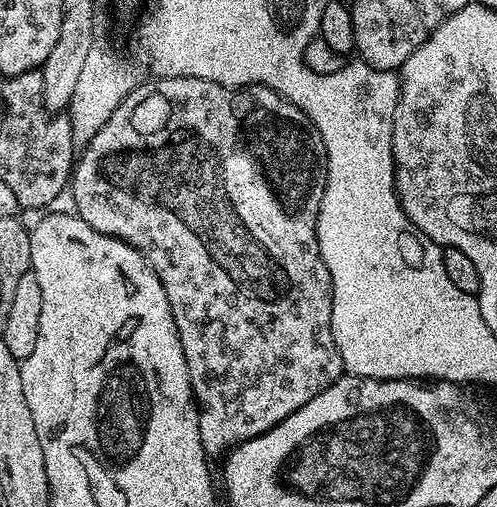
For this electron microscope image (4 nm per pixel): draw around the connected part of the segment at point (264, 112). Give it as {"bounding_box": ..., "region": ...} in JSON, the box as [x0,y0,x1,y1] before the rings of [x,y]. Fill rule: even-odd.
{"bounding_box":[71,77,345,454],"region":[[[159,77],[146,80],[126,95],[123,103],[119,103],[119,107],[115,107],[111,119],[107,119],[107,123],[103,123],[103,127],[99,127],[99,131],[95,131],[95,135],[80,150],[73,167],[71,188],[75,199],[75,207],[77,208],[76,216],[84,219],[91,227],[95,227],[95,231],[99,231],[103,235],[118,237],[123,243],[138,249],[147,259],[149,266],[155,271],[155,275],[159,275],[159,283],[163,283],[163,291],[167,291],[171,315],[175,319],[175,327],[181,340],[183,355],[187,359],[189,378],[193,388],[193,400],[197,403],[197,414],[199,415],[199,439],[203,443],[206,454],[228,454],[229,450],[236,445],[242,445],[245,441],[250,441],[267,431],[271,431],[276,425],[283,423],[283,419],[287,419],[287,415],[299,411],[299,407],[303,407],[303,403],[311,403],[311,399],[315,399],[315,395],[319,395],[319,391],[329,389],[331,383],[335,383],[345,373],[345,364],[339,355],[339,347],[335,347],[335,335],[331,331],[333,284],[331,283],[331,275],[327,271],[327,263],[323,263],[321,258],[319,243],[317,242],[317,220],[321,210],[323,191],[325,190],[325,162],[323,160],[321,137],[317,134],[317,126],[313,124],[312,119],[302,109],[280,97],[275,90],[267,88],[266,85],[230,87],[219,83],[211,83],[207,79],[195,79],[194,77]]]}

